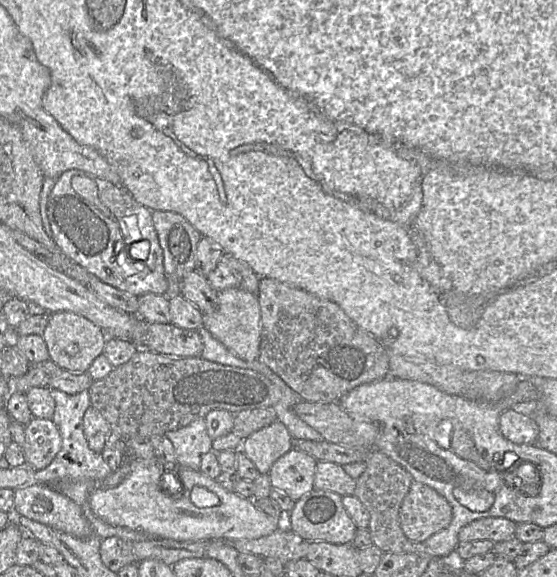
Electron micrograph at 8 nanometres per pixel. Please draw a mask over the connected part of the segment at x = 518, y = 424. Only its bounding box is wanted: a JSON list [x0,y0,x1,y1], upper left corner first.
[499,409,539,445]

